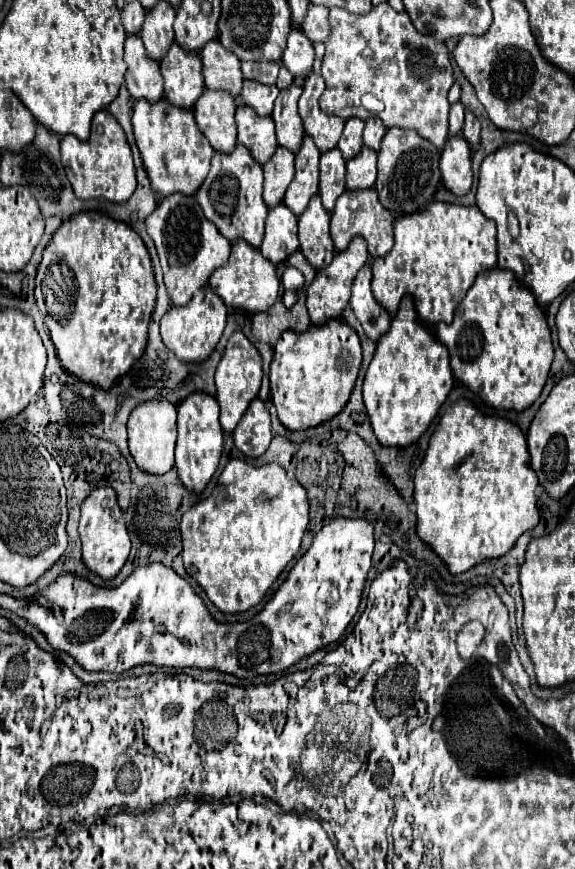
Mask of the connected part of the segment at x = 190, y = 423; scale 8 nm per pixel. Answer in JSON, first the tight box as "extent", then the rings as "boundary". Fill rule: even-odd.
{"extent":[176,392,224,494],"boundary":[[[194,392],[178,404],[178,442],[176,442],[176,472],[186,490],[200,494],[212,480],[222,454],[224,434],[218,422],[218,402],[206,392]]]}

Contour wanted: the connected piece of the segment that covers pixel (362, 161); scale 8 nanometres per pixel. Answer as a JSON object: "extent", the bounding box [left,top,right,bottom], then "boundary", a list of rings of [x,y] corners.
{"extent":[346,146,376,190],"boundary":[[[364,146],[358,156],[346,162],[346,188],[348,190],[372,188],[374,180],[376,180],[376,152]]]}

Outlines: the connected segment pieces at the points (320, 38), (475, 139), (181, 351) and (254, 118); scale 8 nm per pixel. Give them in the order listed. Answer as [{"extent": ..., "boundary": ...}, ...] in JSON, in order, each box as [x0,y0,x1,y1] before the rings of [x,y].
[{"extent":[302,4,330,42],"boundary":[[[310,4],[306,20],[302,24],[302,32],[312,40],[312,42],[324,42],[330,34],[330,22],[328,22],[328,8],[314,6]]]},{"extent":[462,110,480,150],"boundary":[[[466,110],[462,136],[466,138],[466,142],[470,144],[472,150],[478,150],[478,146],[480,146],[480,122],[476,120],[476,116],[470,110]]]},{"extent":[160,288,226,362],"boundary":[[[200,288],[186,306],[172,306],[160,322],[160,334],[168,350],[176,354],[180,362],[204,362],[212,350],[218,346],[218,340],[226,326],[226,306],[222,298],[210,288]]]},{"extent":[236,104,278,164],"boundary":[[[240,104],[236,108],[238,144],[246,146],[258,164],[266,164],[278,148],[274,136],[274,120],[270,116],[258,116],[250,106]]]}]

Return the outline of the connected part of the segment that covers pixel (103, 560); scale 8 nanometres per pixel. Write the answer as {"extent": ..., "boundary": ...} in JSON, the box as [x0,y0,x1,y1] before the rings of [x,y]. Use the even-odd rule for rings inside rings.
{"extent":[80,488,130,578],"boundary":[[[94,488],[90,496],[82,502],[82,516],[80,516],[80,540],[82,540],[82,560],[86,568],[100,578],[114,578],[124,562],[128,560],[130,552],[130,536],[124,524],[122,510],[114,496],[112,488]]]}

